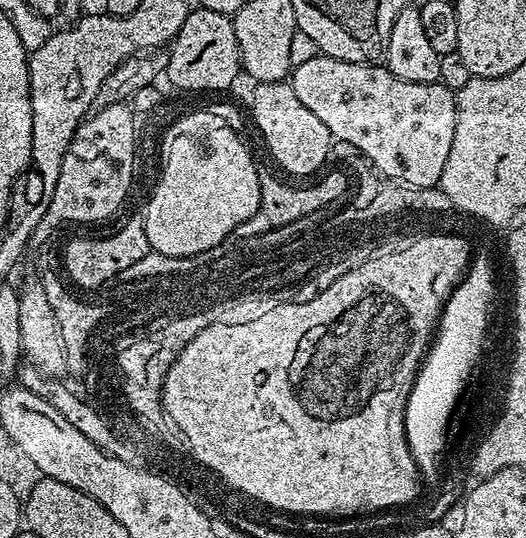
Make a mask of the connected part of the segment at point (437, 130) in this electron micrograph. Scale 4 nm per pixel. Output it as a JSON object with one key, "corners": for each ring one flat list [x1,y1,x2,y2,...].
{"corners":[[321,54,314,56,310,61,306,61,306,65,295,67,291,72,290,82,294,93,298,93,298,101,302,101,302,105,306,105,306,109,310,109,310,113,314,113,314,117,318,117,318,121,322,121,322,125,326,125,326,129,330,129,333,140,350,141,355,148,360,150,361,156,372,163,386,177,408,182,410,187,434,187,439,184,442,169,446,169,446,157,450,157,450,145,454,145,454,129,456,128,456,97,450,88,445,87,439,81,434,83,402,81,398,77,394,77,394,73,389,71,387,66,347,63,341,59,331,59,328,55]]}

